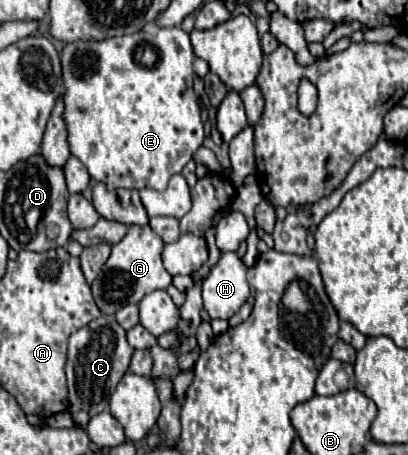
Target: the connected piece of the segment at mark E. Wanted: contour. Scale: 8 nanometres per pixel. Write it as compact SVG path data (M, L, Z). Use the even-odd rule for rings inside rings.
M180 27L156 29L156 33L136 31L132 35L110 37L104 41L74 41L66 43L60 53L62 81L64 81L64 115L68 129L70 153L80 159L90 177L112 189L166 189L168 179L180 173L184 165L194 157L204 141L204 123L200 119L198 99L192 89L192 45L186 31ZM140 43L150 43L158 53L154 67L138 63L136 49Z

